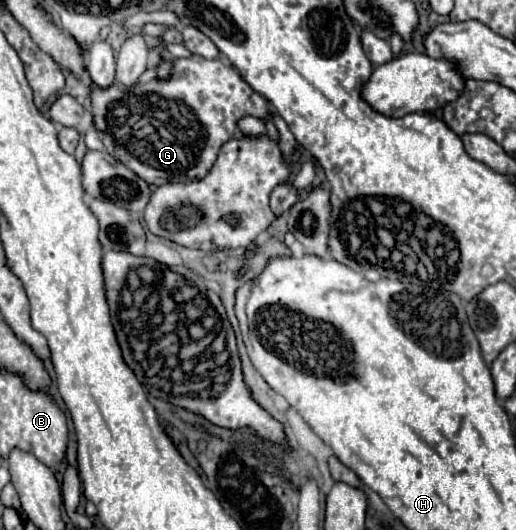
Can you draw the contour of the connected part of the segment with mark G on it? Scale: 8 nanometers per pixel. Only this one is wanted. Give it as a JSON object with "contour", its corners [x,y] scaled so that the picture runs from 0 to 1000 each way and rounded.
{"contour":[[[370,104],[366,111],[335,111],[339,134],[328,153],[304,149],[300,126],[289,126],[258,164],[238,164],[231,157],[211,168],[184,168],[176,175],[176,217],[196,251],[196,266],[203,281],[238,311],[250,311],[269,334],[277,334],[289,349],[316,349],[328,342],[359,345],[374,338],[390,338],[401,330],[409,311],[421,300],[421,285],[448,258],[471,258],[459,240],[459,225],[475,217],[490,221],[521,221],[521,194],[490,172],[467,142],[432,111],[397,111],[386,104]]]}

